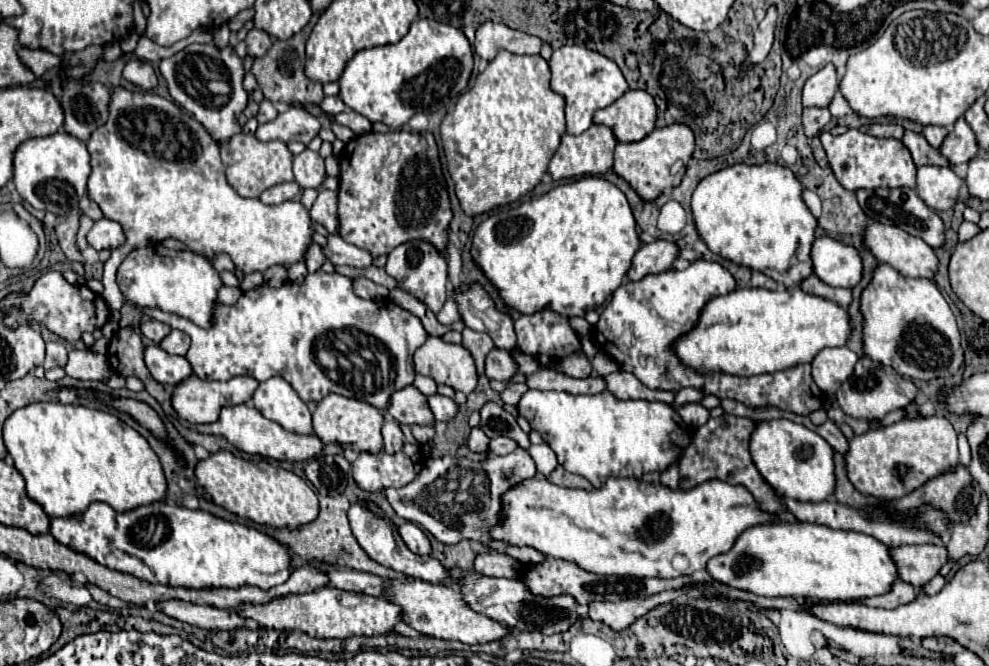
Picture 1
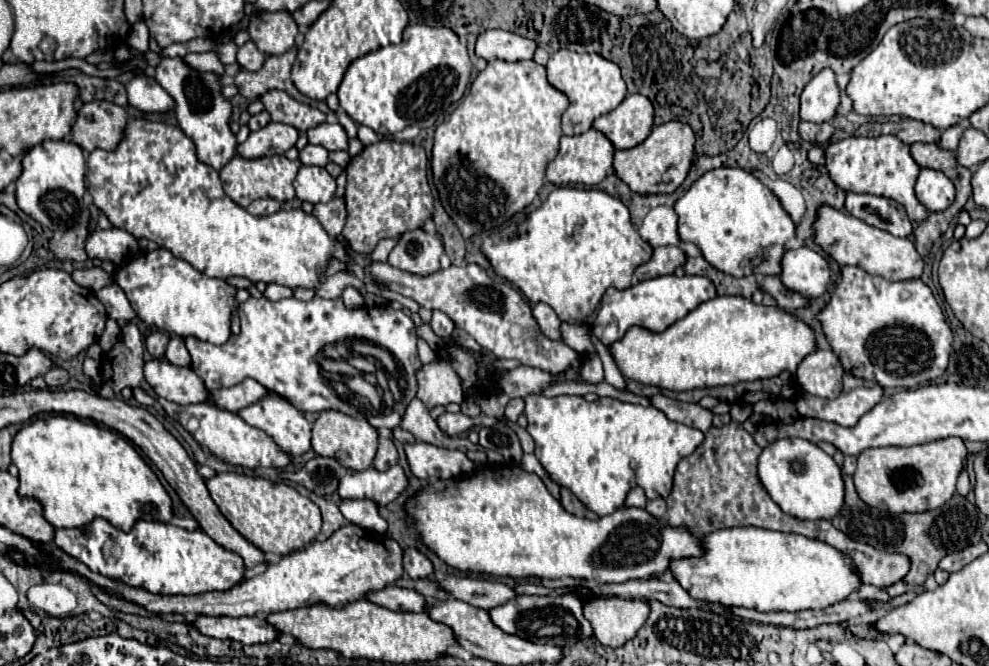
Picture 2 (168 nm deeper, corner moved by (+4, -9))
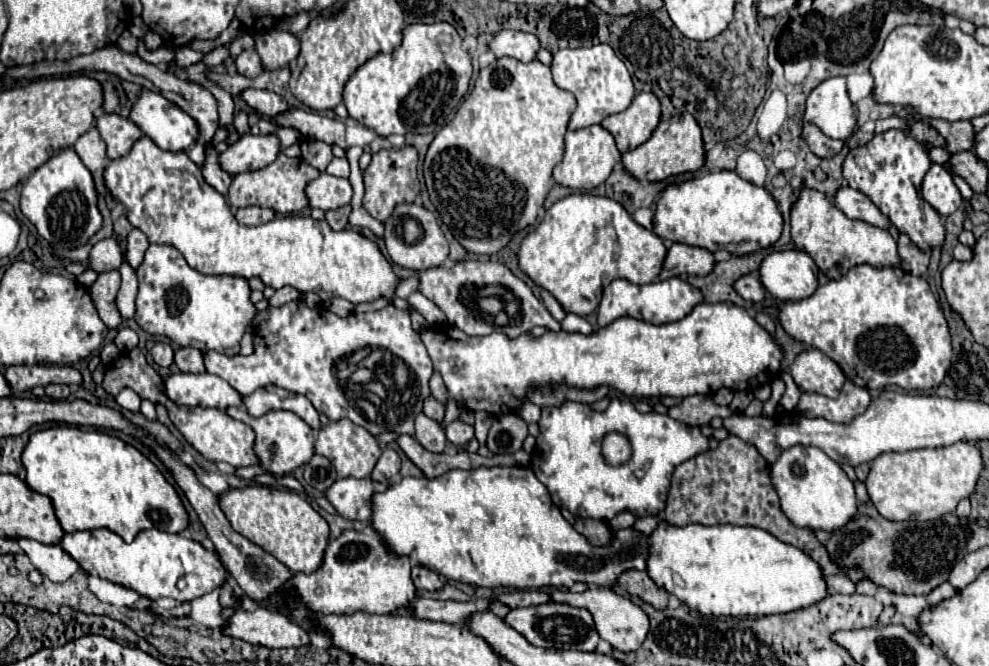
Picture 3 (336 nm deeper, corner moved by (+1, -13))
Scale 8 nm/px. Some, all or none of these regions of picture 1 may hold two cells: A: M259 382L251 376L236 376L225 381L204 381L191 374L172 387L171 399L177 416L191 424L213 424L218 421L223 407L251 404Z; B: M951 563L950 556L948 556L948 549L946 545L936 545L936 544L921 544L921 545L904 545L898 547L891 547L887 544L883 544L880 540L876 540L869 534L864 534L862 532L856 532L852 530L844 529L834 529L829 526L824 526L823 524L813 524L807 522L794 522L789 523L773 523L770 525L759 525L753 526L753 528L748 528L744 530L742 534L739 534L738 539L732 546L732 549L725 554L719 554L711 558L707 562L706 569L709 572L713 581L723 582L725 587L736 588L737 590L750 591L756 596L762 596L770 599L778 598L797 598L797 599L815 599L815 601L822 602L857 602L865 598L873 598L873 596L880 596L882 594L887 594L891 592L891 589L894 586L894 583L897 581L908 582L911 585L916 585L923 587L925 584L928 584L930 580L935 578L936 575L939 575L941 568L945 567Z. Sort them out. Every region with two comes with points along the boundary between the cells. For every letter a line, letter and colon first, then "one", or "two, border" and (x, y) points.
A: one
B: two, border (891, 547), (889, 554), (897, 569), (899, 580)

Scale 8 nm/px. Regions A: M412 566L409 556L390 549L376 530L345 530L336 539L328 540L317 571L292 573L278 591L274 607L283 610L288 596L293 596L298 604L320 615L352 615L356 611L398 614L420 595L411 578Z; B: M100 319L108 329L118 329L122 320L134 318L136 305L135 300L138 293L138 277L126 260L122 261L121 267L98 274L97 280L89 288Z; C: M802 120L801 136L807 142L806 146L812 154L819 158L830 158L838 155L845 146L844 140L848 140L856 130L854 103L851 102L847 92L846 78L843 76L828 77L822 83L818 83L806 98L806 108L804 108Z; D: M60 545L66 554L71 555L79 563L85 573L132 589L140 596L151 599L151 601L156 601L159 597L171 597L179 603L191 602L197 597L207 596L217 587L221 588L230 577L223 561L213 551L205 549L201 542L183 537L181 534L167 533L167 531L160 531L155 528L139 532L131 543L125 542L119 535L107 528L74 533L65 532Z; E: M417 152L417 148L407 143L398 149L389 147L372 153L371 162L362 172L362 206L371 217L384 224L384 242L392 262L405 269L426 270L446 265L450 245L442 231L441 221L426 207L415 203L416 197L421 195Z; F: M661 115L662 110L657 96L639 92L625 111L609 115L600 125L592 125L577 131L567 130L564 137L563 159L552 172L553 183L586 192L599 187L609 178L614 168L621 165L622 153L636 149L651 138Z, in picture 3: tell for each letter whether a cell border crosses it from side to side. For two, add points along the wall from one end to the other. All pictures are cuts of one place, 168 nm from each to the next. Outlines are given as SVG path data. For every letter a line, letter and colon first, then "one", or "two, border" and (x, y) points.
A: one
B: two, border (119, 270), (120, 285), (114, 298), (114, 305), (122, 319)
C: two, border (803, 122), (813, 122), (827, 135), (843, 140)
D: one
E: two, border (414, 202), (403, 202), (398, 205), (384, 221), (384, 224)
F: two, border (600, 126), (612, 136), (616, 148), (621, 154)

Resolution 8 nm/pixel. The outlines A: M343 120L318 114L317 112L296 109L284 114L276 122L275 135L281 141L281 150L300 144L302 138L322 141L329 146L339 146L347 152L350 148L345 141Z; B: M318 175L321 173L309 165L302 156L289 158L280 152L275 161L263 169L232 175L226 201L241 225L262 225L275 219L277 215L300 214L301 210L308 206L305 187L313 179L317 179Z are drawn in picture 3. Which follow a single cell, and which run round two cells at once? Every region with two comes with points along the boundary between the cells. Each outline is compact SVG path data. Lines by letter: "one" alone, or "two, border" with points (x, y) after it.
A: two, border (276, 126), (292, 126), (300, 132), (302, 137)
B: two, border (233, 210), (242, 206), (255, 205), (271, 208), (277, 214)

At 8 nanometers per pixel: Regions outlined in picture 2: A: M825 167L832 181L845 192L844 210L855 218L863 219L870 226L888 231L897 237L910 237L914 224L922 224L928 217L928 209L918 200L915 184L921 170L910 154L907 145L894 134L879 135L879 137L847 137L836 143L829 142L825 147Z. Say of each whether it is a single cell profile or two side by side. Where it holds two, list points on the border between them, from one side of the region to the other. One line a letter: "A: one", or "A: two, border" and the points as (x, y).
A: two, border (845, 192), (853, 191), (876, 194), (895, 200), (905, 210), (905, 215), (914, 223)

